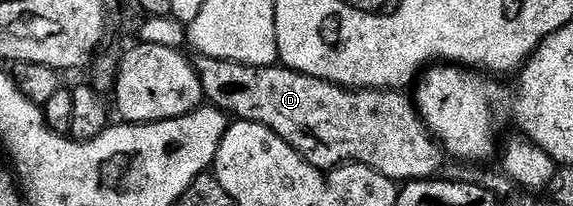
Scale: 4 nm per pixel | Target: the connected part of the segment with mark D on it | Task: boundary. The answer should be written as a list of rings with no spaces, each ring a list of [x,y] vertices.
[[[197,55],[192,64],[201,82],[201,94],[212,106],[234,120],[258,123],[271,129],[320,171],[326,172],[346,163],[361,163],[383,177],[404,185],[414,179],[434,178],[447,160],[446,152],[422,119],[416,102],[410,96],[408,99],[404,90],[350,89],[328,83],[319,77],[307,77],[289,67],[256,67],[206,55]]]

